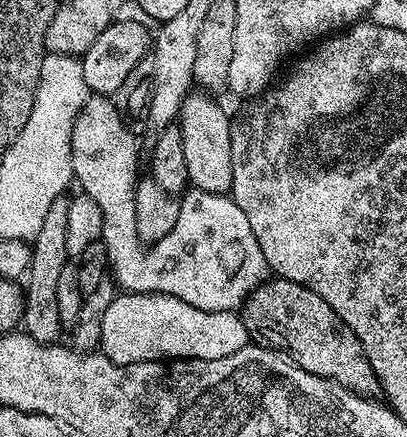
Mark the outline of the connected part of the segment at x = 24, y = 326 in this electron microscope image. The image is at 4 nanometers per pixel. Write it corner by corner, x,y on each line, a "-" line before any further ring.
60,197
54,201
52,208
48,208
48,216
44,216
44,224
32,240
30,268
24,278
21,329
32,340
47,344
57,343
61,339
58,337
64,330
64,324
60,320
60,312
56,304
56,287
60,285
60,271
68,265
70,258
66,239
68,206
69,201
65,197

